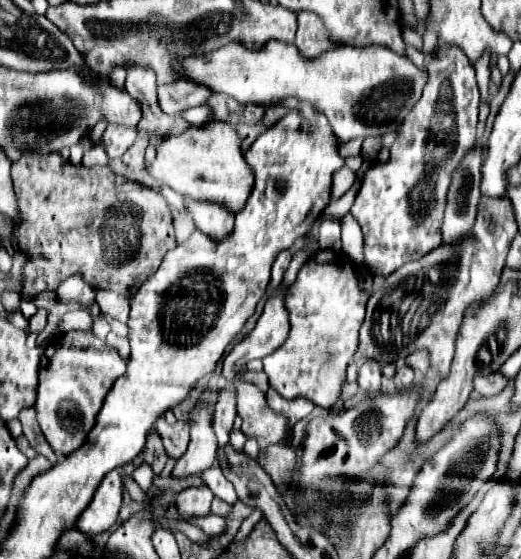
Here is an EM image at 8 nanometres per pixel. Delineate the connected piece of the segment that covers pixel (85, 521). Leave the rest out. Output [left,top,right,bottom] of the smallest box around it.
[75,470,123,536]

